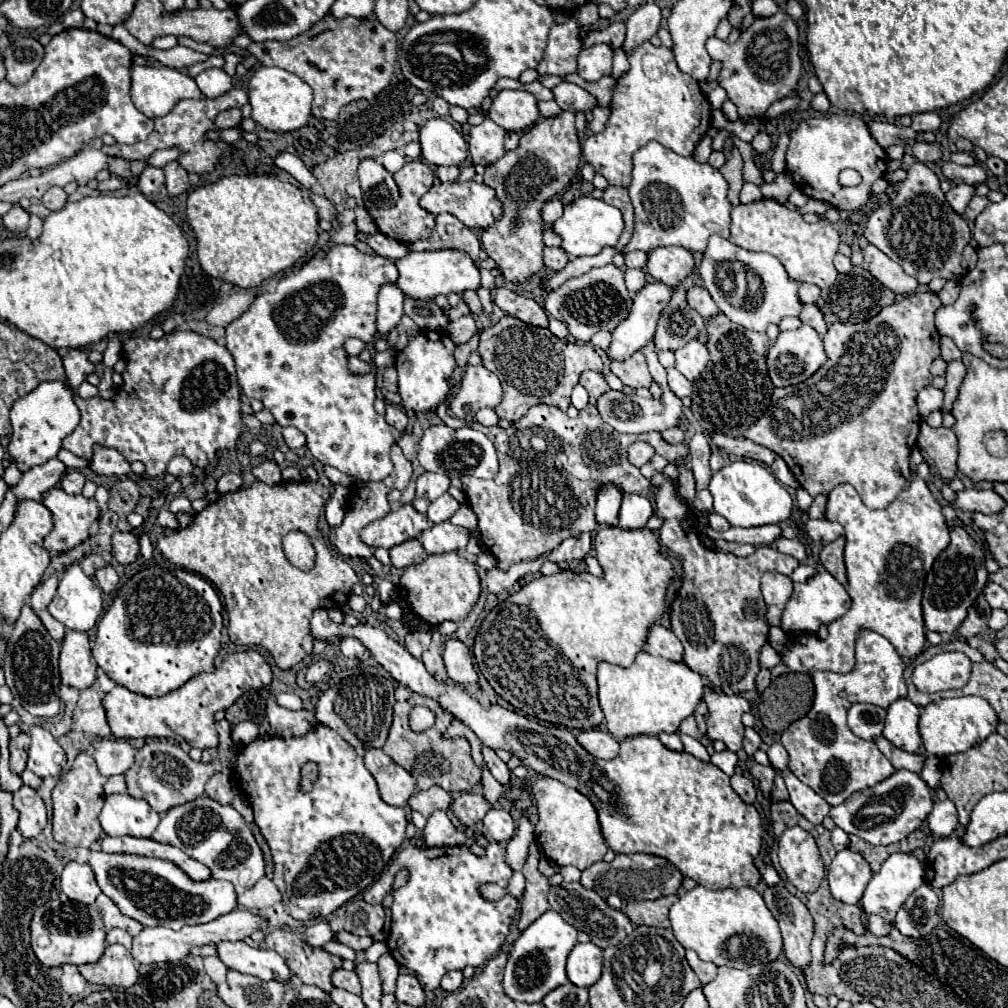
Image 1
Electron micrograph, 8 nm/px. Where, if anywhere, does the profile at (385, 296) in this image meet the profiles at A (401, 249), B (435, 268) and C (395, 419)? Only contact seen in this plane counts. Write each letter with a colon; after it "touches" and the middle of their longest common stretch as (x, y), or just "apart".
A: apart
B: touches (400, 289)
C: apart

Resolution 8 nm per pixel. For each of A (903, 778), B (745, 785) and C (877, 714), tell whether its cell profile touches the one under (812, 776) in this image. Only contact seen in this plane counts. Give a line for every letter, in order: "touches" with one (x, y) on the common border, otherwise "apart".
A: touches (849, 796)
B: apart
C: touches (849, 726)

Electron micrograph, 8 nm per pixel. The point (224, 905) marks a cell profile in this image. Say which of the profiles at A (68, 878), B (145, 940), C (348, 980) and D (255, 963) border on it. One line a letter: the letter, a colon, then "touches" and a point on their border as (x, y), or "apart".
A: touches (95, 877)
B: touches (189, 924)
C: apart
D: apart

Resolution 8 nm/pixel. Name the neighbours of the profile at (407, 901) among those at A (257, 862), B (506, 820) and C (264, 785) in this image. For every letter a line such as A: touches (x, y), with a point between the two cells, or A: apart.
A: apart
B: touches (497, 841)
C: touches (382, 873)

